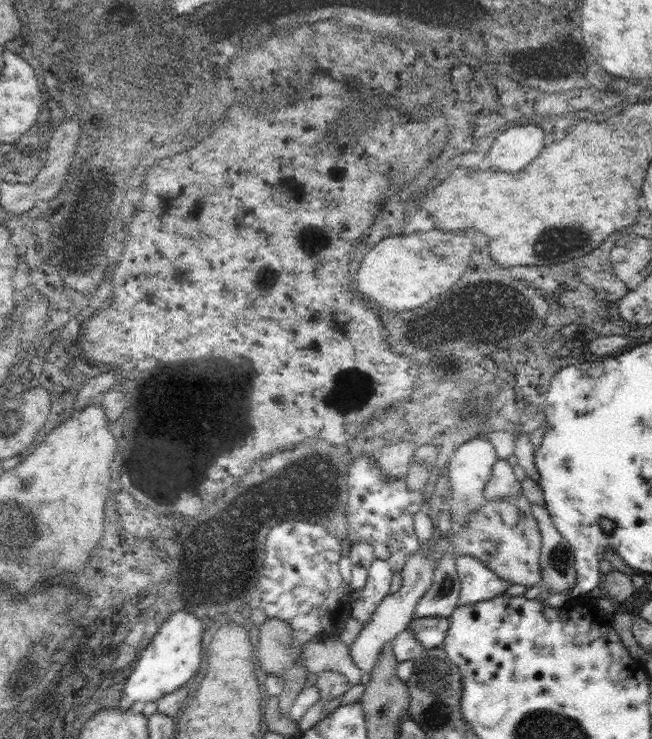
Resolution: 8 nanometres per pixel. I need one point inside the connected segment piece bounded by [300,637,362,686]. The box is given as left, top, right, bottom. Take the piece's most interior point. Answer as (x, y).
(331, 654)

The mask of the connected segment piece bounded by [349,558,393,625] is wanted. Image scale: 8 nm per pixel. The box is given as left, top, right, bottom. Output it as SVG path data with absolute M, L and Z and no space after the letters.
M378 558L374 560L369 568L368 580L362 594L351 604L350 616L363 625L366 624L380 602L389 595L392 575L392 569L386 561Z

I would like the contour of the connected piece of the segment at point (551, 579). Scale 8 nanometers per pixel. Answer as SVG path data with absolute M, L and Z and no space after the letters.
M532 503L530 510L542 534L540 587L546 588L550 594L569 593L577 580L572 547L554 527L546 507Z

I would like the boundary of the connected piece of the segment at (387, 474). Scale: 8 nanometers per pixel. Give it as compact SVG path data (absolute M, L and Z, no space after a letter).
M410 442L394 444L394 446L384 446L382 452L375 458L380 472L384 478L390 481L398 481L398 478L405 478L408 474L409 466L413 462L415 447Z

